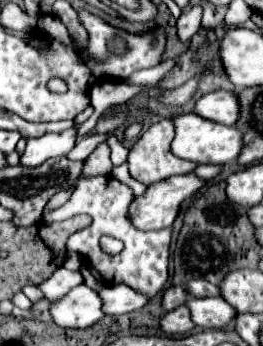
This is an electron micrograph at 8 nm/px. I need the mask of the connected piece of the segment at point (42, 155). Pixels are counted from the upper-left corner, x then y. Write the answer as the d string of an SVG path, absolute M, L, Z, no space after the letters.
M87 106L81 114L75 116L73 126L63 130L63 132L59 132L59 134L45 134L41 138L29 138L27 140L27 150L21 156L21 164L23 166L39 166L49 158L65 156L75 146L77 130L91 116L91 112L93 112L93 108Z

